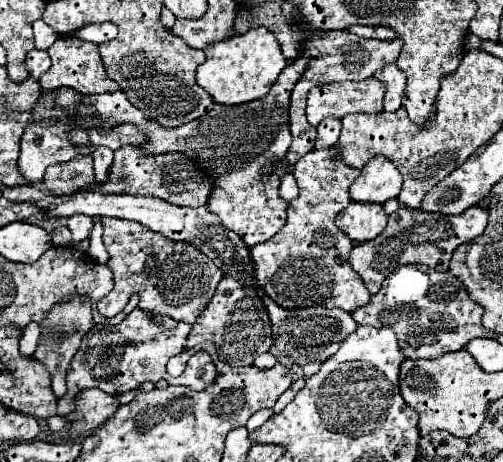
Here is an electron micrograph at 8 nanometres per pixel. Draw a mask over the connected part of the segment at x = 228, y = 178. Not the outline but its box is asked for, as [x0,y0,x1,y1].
[57,57,307,247]

